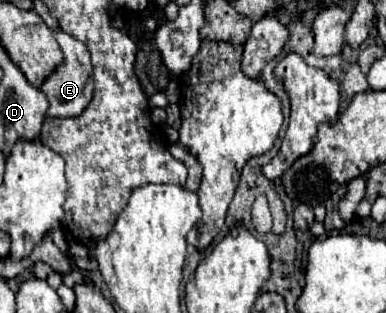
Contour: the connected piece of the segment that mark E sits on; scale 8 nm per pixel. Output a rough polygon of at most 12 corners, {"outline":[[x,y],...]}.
{"outline":[[52,29],[64,61],[42,83],[50,117],[78,117],[94,93],[82,41]]}

